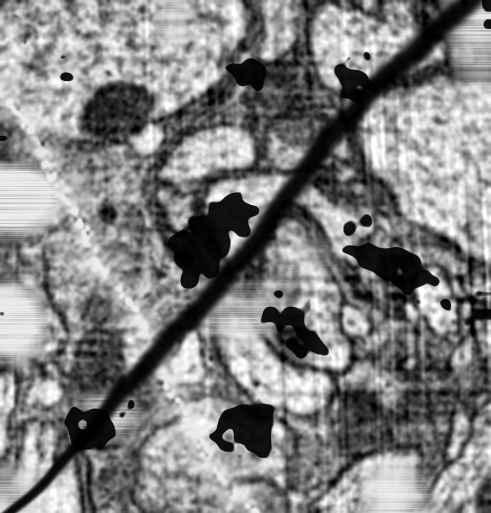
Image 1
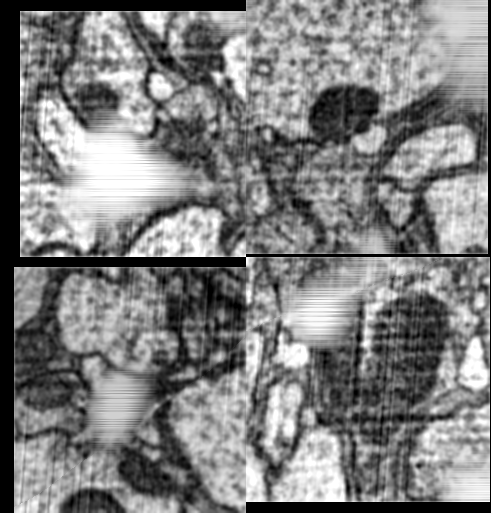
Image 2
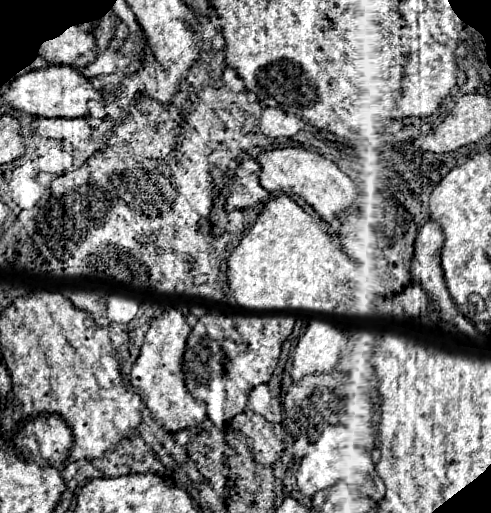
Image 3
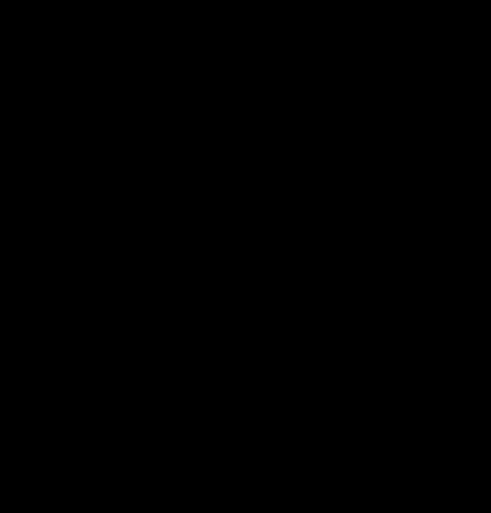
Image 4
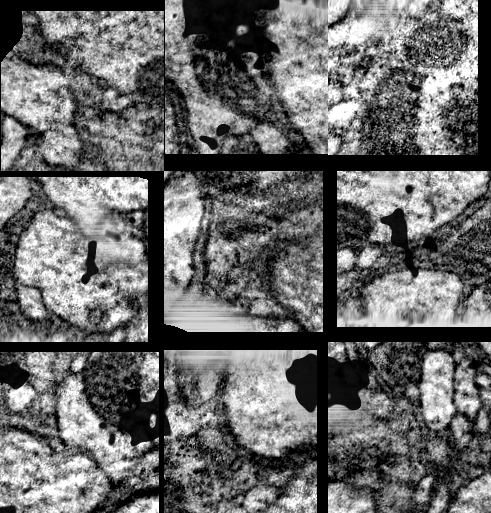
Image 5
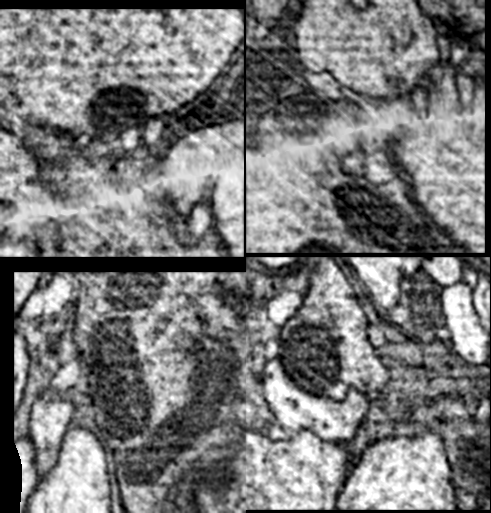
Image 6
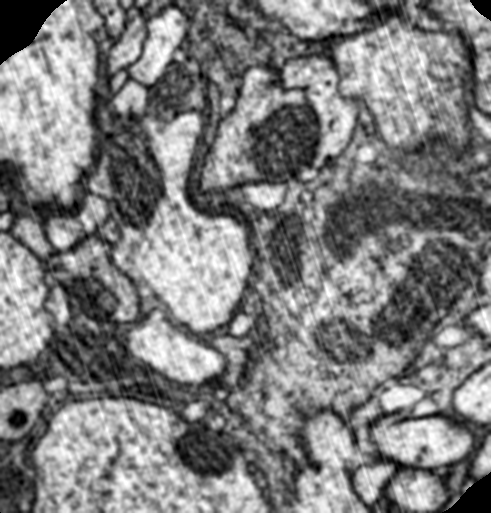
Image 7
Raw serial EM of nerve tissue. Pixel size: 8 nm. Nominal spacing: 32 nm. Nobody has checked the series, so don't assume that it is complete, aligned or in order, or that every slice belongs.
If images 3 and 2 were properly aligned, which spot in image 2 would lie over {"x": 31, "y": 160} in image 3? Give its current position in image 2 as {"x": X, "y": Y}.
{"x": 277, "y": 329}

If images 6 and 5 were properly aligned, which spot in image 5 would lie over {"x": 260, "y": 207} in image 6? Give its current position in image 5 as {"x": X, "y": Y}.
{"x": 273, "y": 399}

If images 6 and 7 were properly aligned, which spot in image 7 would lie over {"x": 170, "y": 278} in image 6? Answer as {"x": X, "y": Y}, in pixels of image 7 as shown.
{"x": 315, "y": 323}

